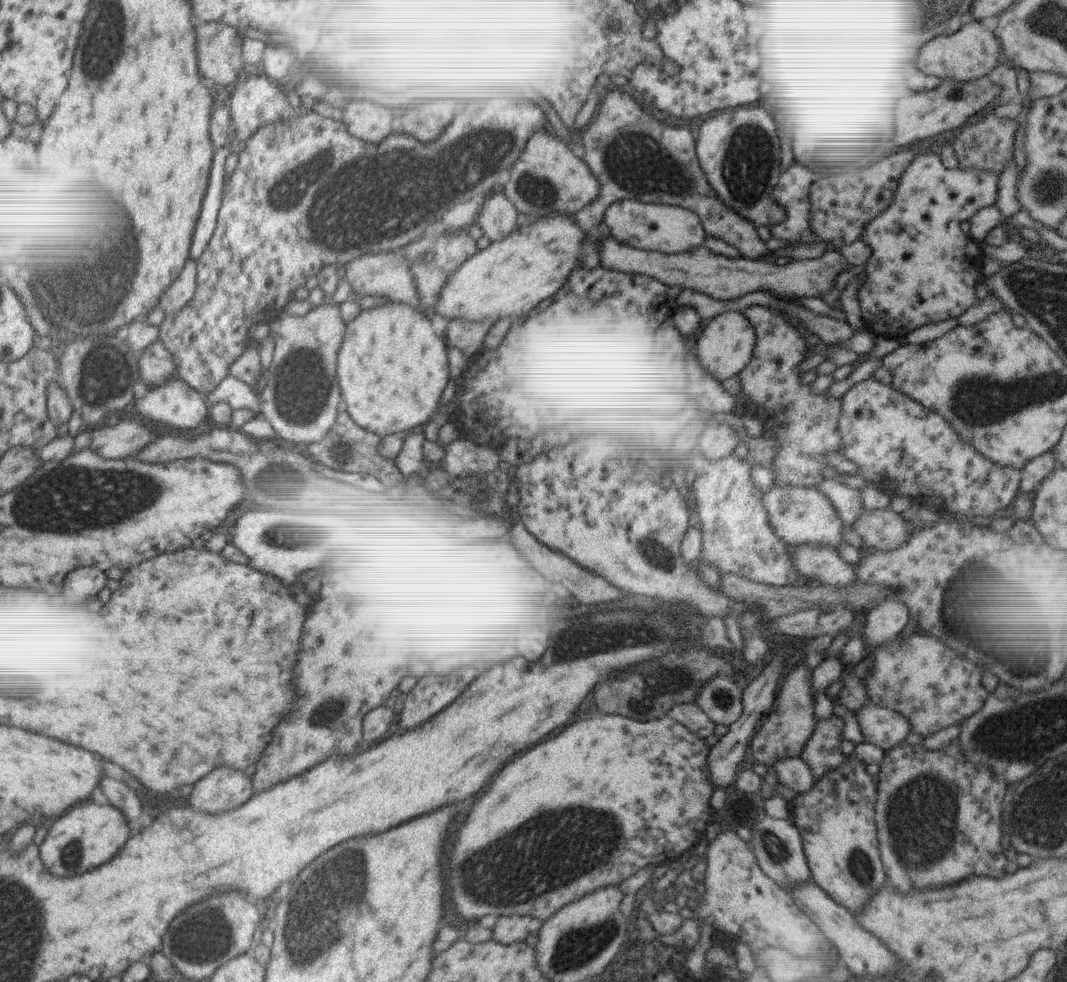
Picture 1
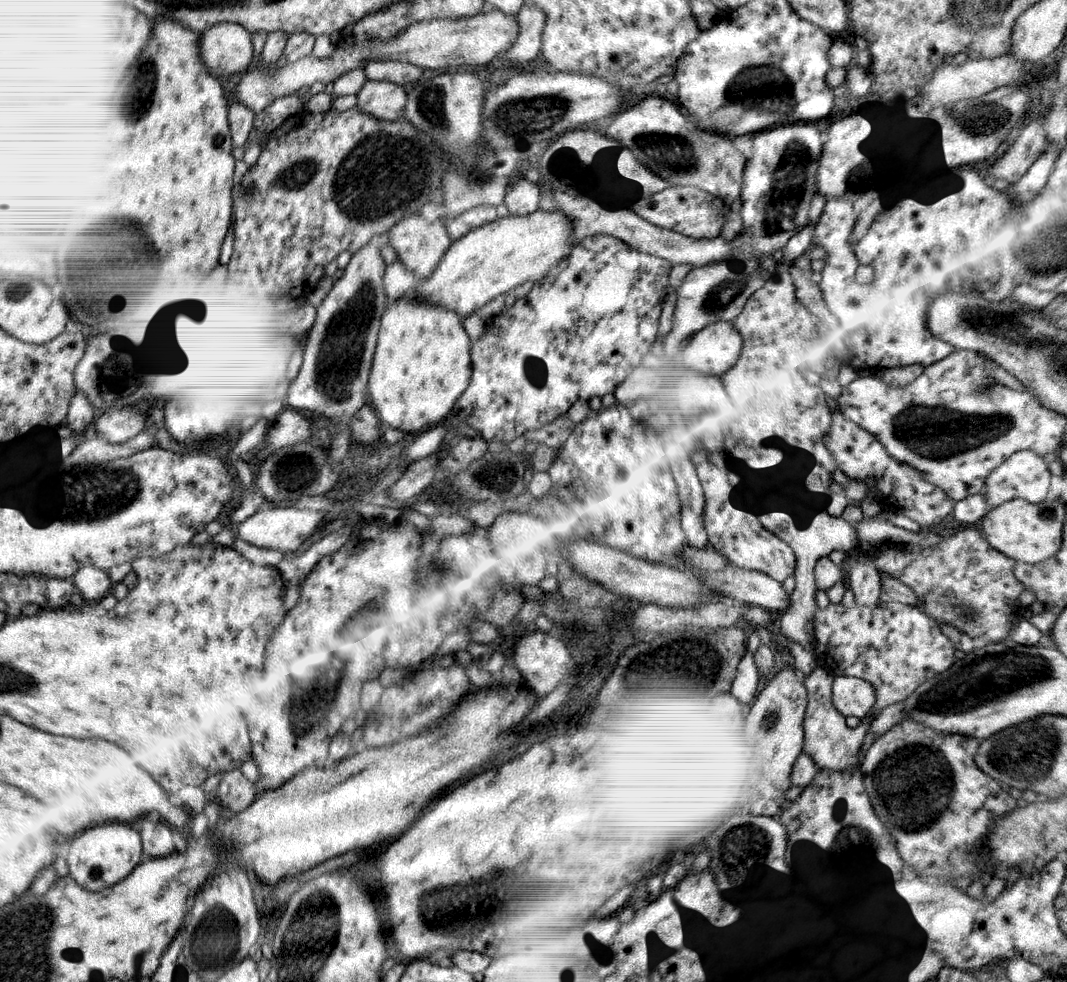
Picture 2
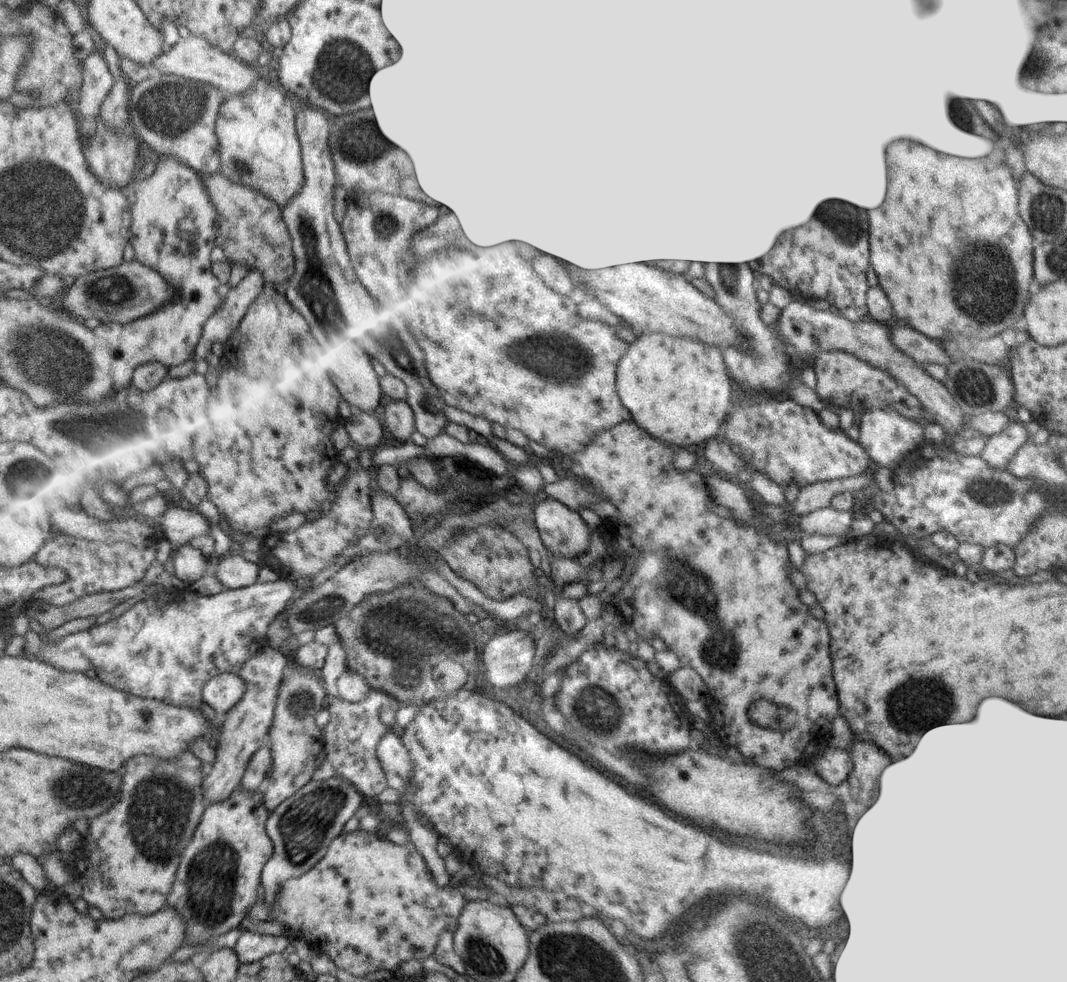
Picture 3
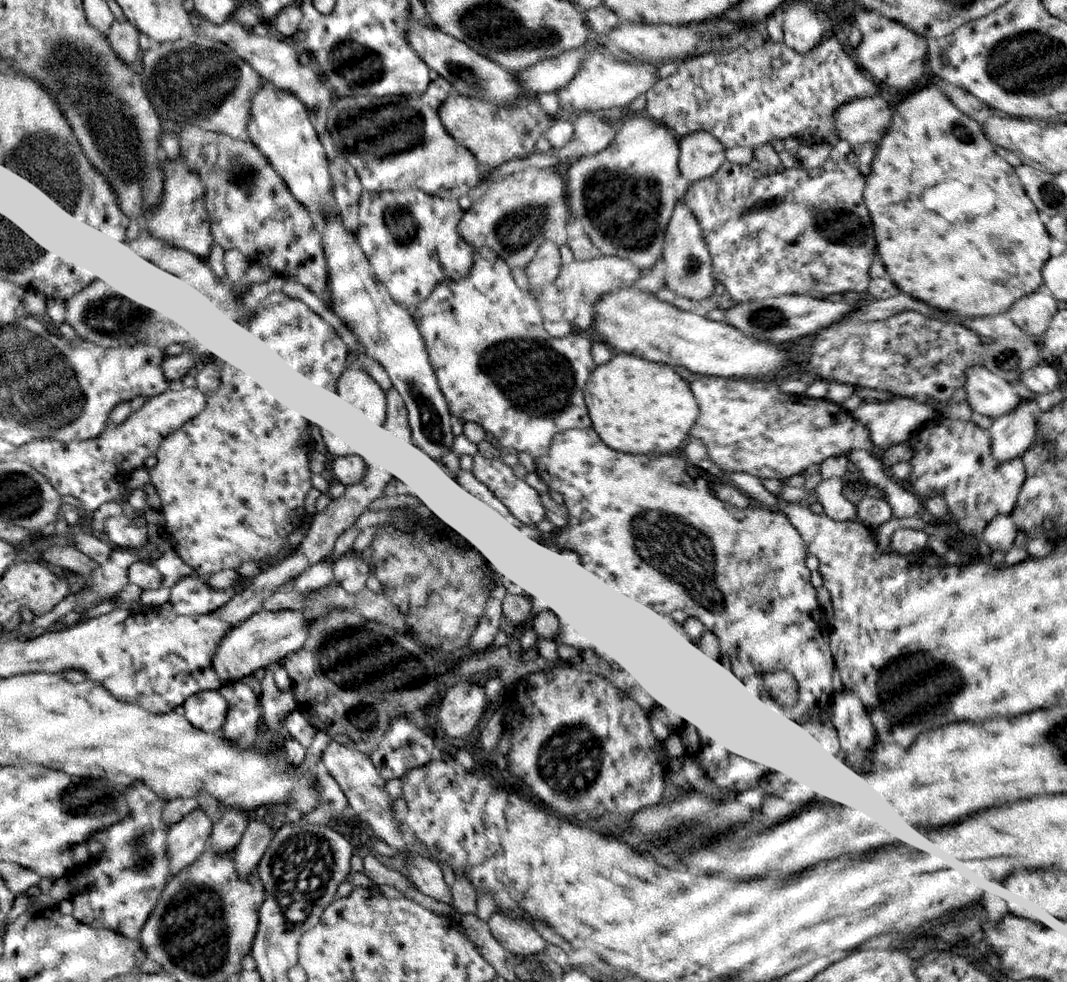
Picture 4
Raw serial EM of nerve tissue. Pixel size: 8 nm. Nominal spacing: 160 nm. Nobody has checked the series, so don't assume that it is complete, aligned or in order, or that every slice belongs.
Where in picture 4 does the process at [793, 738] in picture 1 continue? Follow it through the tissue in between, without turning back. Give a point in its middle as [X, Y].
[257, 836]

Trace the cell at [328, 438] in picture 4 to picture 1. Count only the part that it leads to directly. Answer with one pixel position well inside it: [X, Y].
[725, 345]

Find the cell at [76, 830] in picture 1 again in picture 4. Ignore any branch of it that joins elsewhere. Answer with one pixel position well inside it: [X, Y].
[1057, 896]

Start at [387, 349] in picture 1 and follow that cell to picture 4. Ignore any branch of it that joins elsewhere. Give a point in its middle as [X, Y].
[640, 410]

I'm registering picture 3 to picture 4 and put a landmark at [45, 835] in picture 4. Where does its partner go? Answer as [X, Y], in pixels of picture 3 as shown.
[64, 827]

